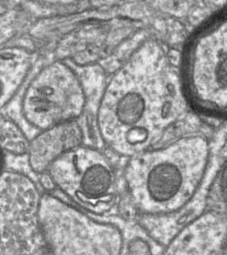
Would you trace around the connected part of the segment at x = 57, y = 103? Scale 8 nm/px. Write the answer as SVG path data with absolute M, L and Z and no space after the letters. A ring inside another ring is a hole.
M56 61L42 69L29 85L23 100L23 113L30 123L44 131L77 118L84 104L85 96L77 76L61 61Z

